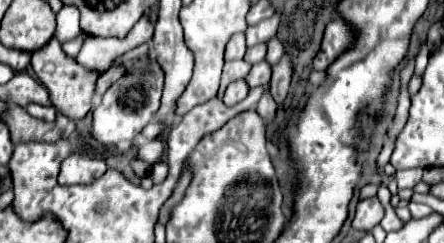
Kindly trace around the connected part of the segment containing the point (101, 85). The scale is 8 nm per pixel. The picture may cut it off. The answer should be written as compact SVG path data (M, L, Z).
M120 65L120 67L110 67L100 79L98 79L98 87L96 87L96 95L100 97L100 95L104 95L106 91L108 91L108 87L112 85L112 83L116 83L118 81L118 77L122 75L122 73L126 73L126 65Z

